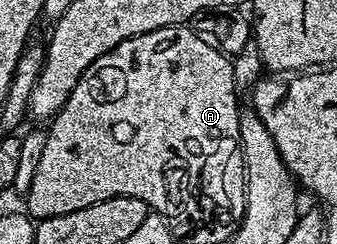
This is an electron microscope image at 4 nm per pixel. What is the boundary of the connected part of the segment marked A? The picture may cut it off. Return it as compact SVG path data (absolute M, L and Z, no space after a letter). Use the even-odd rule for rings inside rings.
M176 25L173 27L158 27L149 33L141 33L140 35L129 37L125 41L121 41L121 45L117 45L109 53L97 57L97 61L93 61L93 65L89 65L89 69L85 69L85 73L81 73L81 77L77 81L73 93L69 93L65 105L50 120L49 126L46 128L47 140L45 141L45 149L41 152L41 161L37 164L37 170L33 173L33 183L29 185L29 189L25 193L25 199L27 199L27 207L25 206L26 214L30 215L32 220L35 221L48 219L49 217L64 215L65 213L73 213L77 209L85 209L85 205L97 205L97 201L105 201L109 197L117 197L120 195L121 197L137 197L141 201L145 201L148 208L157 215L162 215L164 211L171 211L171 221L188 219L191 223L212 223L215 227L221 226L222 223L235 223L231 225L242 224L244 222L241 217L243 199L239 199L239 175L235 175L235 167L239 167L239 156L243 154L243 151L235 151L235 116L241 113L241 106L239 106L239 99L235 96L235 91L237 92L237 84L233 77L232 60L224 55L211 40L204 39L203 36L195 30L194 26Z

